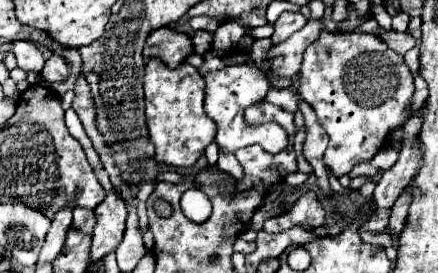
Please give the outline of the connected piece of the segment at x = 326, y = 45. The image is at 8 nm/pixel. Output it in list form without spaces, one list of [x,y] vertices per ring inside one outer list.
[[[323,29],[319,39],[305,49],[299,93],[315,109],[317,121],[329,135],[323,161],[337,177],[349,173],[357,163],[371,161],[389,143],[391,133],[409,119],[415,91],[409,73],[403,57],[373,33],[353,33],[351,39],[345,33]]]

